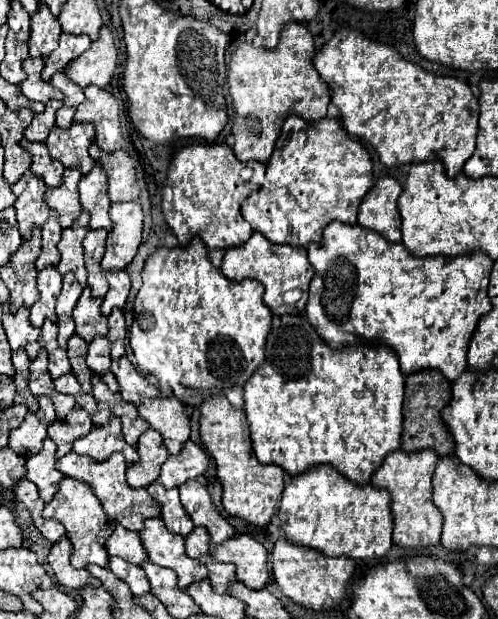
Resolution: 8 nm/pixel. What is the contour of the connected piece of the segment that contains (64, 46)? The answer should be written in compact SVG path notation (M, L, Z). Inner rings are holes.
M61 34L59 38L59 46L47 56L47 62L45 62L45 68L43 68L43 78L45 82L49 82L49 78L55 74L55 72L61 72L65 70L65 66L77 58L79 54L83 54L85 50L89 50L89 44L91 40L85 38L85 36L73 36L73 34Z

